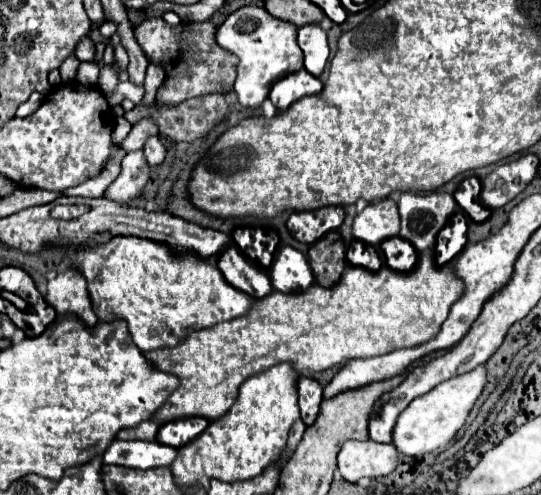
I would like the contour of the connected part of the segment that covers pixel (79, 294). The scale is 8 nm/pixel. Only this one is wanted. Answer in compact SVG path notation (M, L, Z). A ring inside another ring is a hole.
M70 268L58 272L58 276L48 282L48 292L44 298L56 310L58 316L76 314L90 328L98 324L98 318L92 312L92 304L88 298L86 280Z

